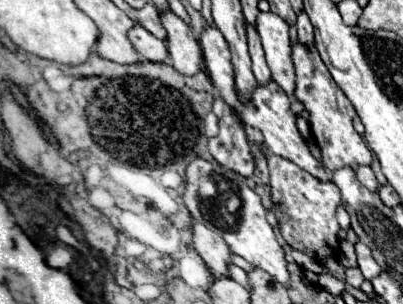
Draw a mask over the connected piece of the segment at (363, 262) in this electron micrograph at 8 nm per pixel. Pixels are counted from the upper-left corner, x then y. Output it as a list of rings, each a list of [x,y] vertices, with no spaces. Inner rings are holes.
[[[357,242],[355,244],[355,254],[357,254],[357,268],[363,272],[363,276],[367,280],[375,278],[375,274],[379,274],[379,266],[375,266],[375,260],[371,258],[371,250],[367,250],[367,246]]]

